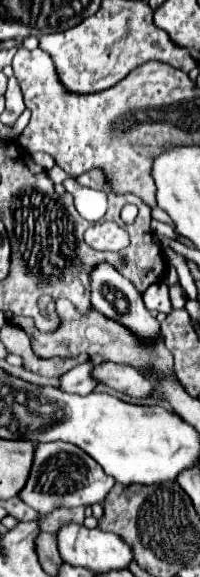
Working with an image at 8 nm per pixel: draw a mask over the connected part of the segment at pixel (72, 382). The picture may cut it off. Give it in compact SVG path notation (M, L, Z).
M87 361L83 365L73 367L65 375L61 375L59 377L61 391L75 393L75 395L89 395L93 391L93 387L95 387L95 381L91 379L91 367L93 367L93 363Z

